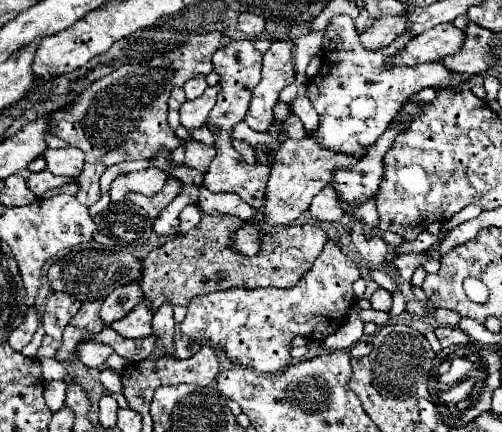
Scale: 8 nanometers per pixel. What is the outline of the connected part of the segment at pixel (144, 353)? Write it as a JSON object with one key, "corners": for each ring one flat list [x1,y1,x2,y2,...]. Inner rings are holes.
{"corners":[[110,326,104,328,92,340,100,340,104,344,110,344,116,354,120,354,122,358,128,358,132,362,148,358,154,352,154,348,156,348,156,336,148,336,148,338,140,338,140,340,126,340]]}

